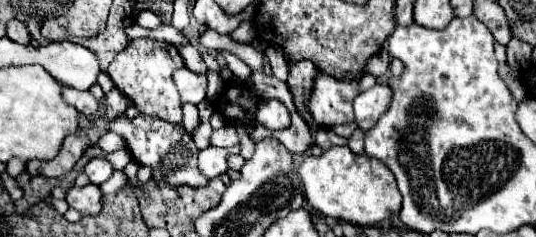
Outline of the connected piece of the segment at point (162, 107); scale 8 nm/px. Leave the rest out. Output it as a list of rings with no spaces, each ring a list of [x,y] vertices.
[[[131,40],[131,44],[119,56],[115,56],[107,72],[115,86],[133,102],[141,114],[151,114],[167,122],[181,124],[183,102],[173,84],[173,72],[183,66],[183,58],[173,44],[161,44],[155,40]]]

